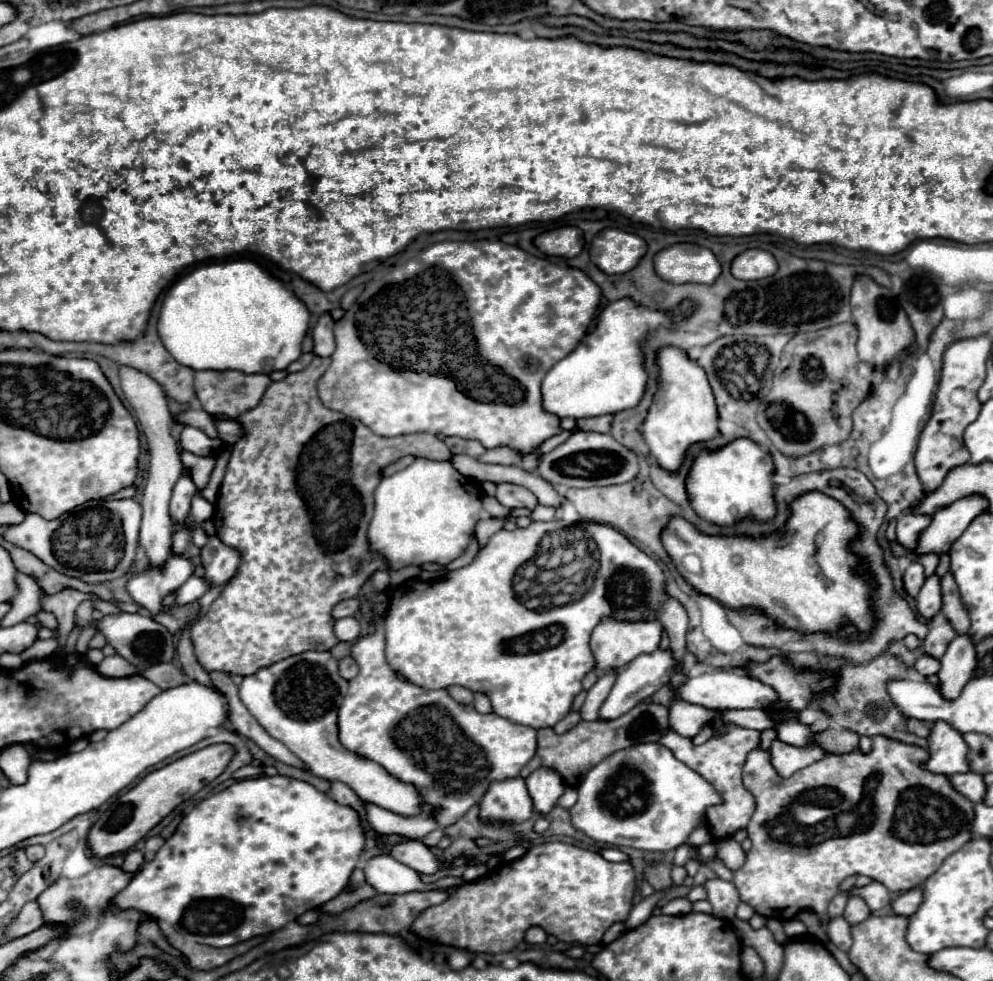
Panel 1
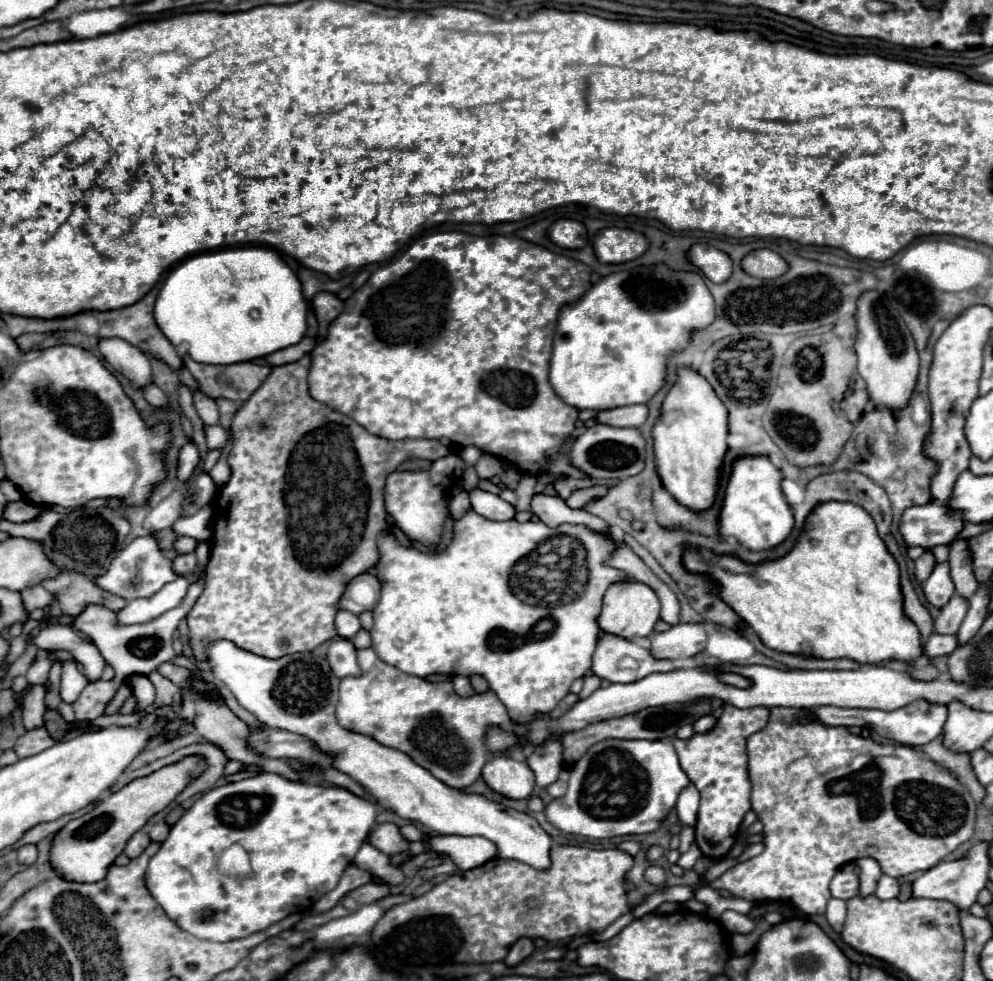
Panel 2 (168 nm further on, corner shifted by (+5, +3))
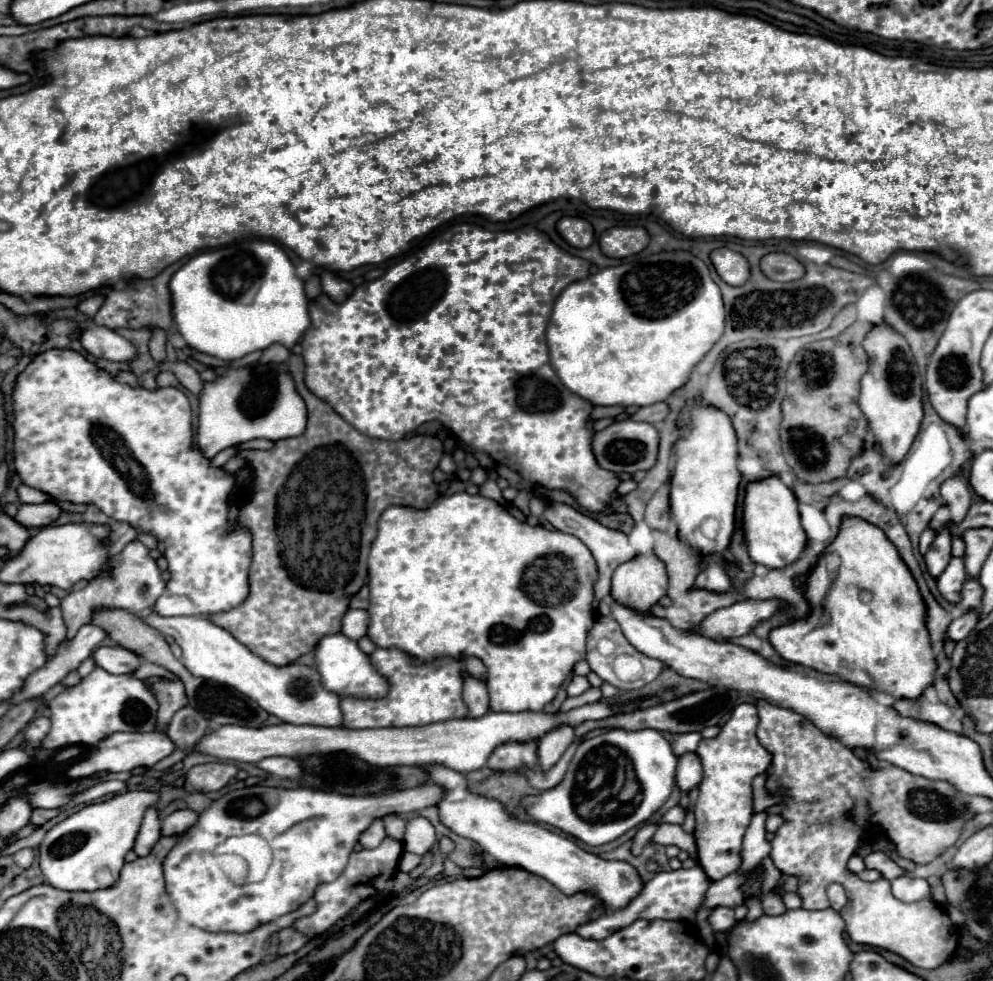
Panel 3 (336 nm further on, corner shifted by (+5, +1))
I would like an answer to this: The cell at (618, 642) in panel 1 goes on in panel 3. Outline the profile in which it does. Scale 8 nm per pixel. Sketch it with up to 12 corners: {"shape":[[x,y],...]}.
{"shape":[[636,557],[614,571],[610,597],[640,615],[666,595],[664,563]]}

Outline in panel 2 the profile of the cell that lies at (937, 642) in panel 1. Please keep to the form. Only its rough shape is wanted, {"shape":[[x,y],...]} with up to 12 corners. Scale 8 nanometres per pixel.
{"shape":[[954,593],[936,617],[936,633],[958,633],[968,599]]}

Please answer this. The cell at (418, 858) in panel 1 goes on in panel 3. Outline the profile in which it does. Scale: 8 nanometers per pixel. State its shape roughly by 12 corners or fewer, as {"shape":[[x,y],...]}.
{"shape":[[376,819],[362,835],[362,847],[378,847],[386,839],[384,821]]}

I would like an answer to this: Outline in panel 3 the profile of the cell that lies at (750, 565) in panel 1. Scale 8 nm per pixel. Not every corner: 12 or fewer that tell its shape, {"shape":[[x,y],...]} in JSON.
{"shape":[[844,519],[782,659],[916,699],[926,605],[878,527]]}

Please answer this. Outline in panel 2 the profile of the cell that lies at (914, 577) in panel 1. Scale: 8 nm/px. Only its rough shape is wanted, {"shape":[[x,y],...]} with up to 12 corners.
{"shape":[[924,551],[916,563],[916,579],[926,581],[936,567],[932,551]]}

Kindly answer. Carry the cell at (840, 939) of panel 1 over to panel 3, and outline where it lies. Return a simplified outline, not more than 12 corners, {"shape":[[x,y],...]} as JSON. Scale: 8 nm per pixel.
{"shape":[[838,883],[828,887],[830,907],[838,913],[848,903],[844,887]]}

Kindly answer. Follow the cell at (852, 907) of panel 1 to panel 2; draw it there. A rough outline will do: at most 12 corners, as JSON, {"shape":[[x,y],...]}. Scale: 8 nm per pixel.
{"shape":[[858,859],[860,895],[872,895],[882,877],[878,861]]}

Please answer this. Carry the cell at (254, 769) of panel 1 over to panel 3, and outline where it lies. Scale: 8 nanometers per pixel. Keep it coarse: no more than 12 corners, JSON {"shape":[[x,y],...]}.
{"shape":[[196,765],[186,775],[188,791],[218,791],[238,767]]}

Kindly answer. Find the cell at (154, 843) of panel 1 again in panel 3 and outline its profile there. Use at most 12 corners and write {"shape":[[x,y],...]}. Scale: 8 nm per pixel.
{"shape":[[190,809],[176,811],[162,821],[162,837],[180,835],[198,815]]}

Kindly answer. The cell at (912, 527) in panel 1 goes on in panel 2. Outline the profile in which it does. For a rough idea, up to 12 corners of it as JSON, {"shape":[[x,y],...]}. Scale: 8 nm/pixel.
{"shape":[[946,505],[906,509],[900,533],[908,547],[950,545],[964,527]]}

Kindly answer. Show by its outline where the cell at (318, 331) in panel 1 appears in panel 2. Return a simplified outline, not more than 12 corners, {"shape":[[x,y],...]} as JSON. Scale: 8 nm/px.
{"shape":[[334,293],[314,295],[316,317],[320,321],[318,339],[328,323],[344,309],[344,301]]}

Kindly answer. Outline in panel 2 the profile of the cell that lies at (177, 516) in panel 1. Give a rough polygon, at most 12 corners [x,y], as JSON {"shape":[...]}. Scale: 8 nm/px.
{"shape":[[190,441],[178,457],[178,479],[188,481],[200,463],[200,451]]}

